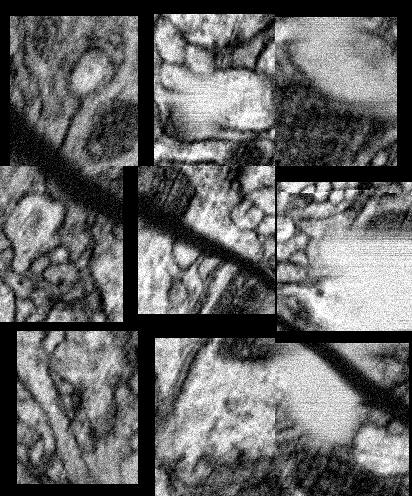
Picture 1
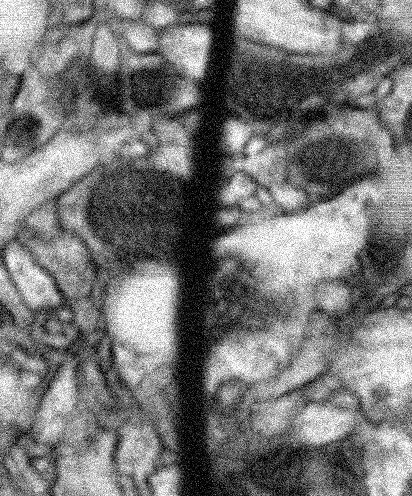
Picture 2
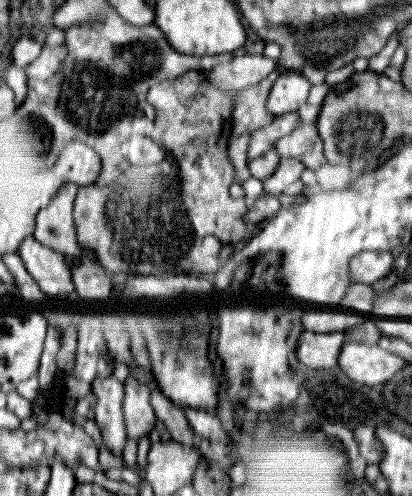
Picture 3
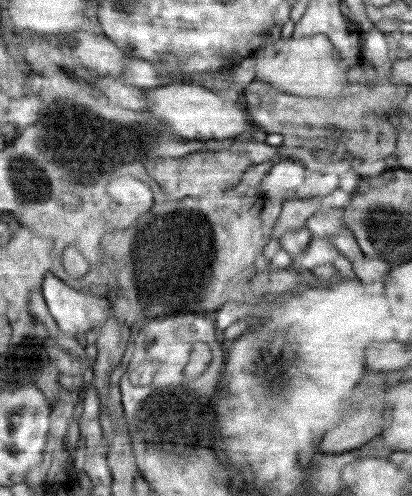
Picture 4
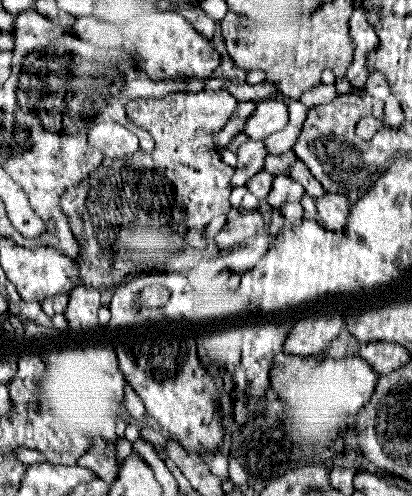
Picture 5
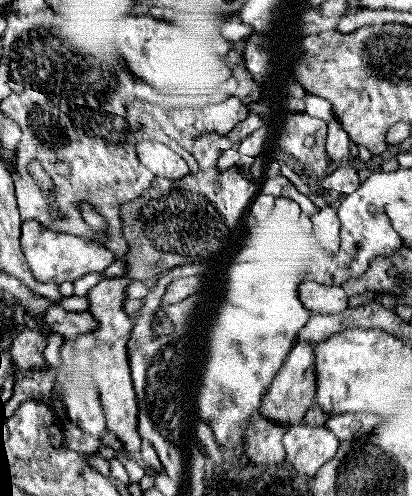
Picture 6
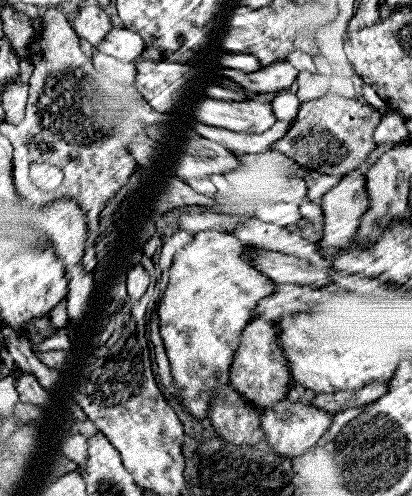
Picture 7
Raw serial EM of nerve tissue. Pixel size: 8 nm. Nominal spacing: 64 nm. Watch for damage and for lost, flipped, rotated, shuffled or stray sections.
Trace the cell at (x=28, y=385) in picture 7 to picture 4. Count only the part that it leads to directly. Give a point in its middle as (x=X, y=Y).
(x=50, y=382)

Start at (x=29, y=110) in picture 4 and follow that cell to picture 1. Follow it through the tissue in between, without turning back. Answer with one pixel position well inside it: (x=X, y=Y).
(x=97, y=71)

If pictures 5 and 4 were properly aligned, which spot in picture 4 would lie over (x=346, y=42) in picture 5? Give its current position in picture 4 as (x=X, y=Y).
(x=360, y=124)

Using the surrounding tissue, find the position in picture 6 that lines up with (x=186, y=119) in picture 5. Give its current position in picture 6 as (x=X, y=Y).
(x=195, y=134)

